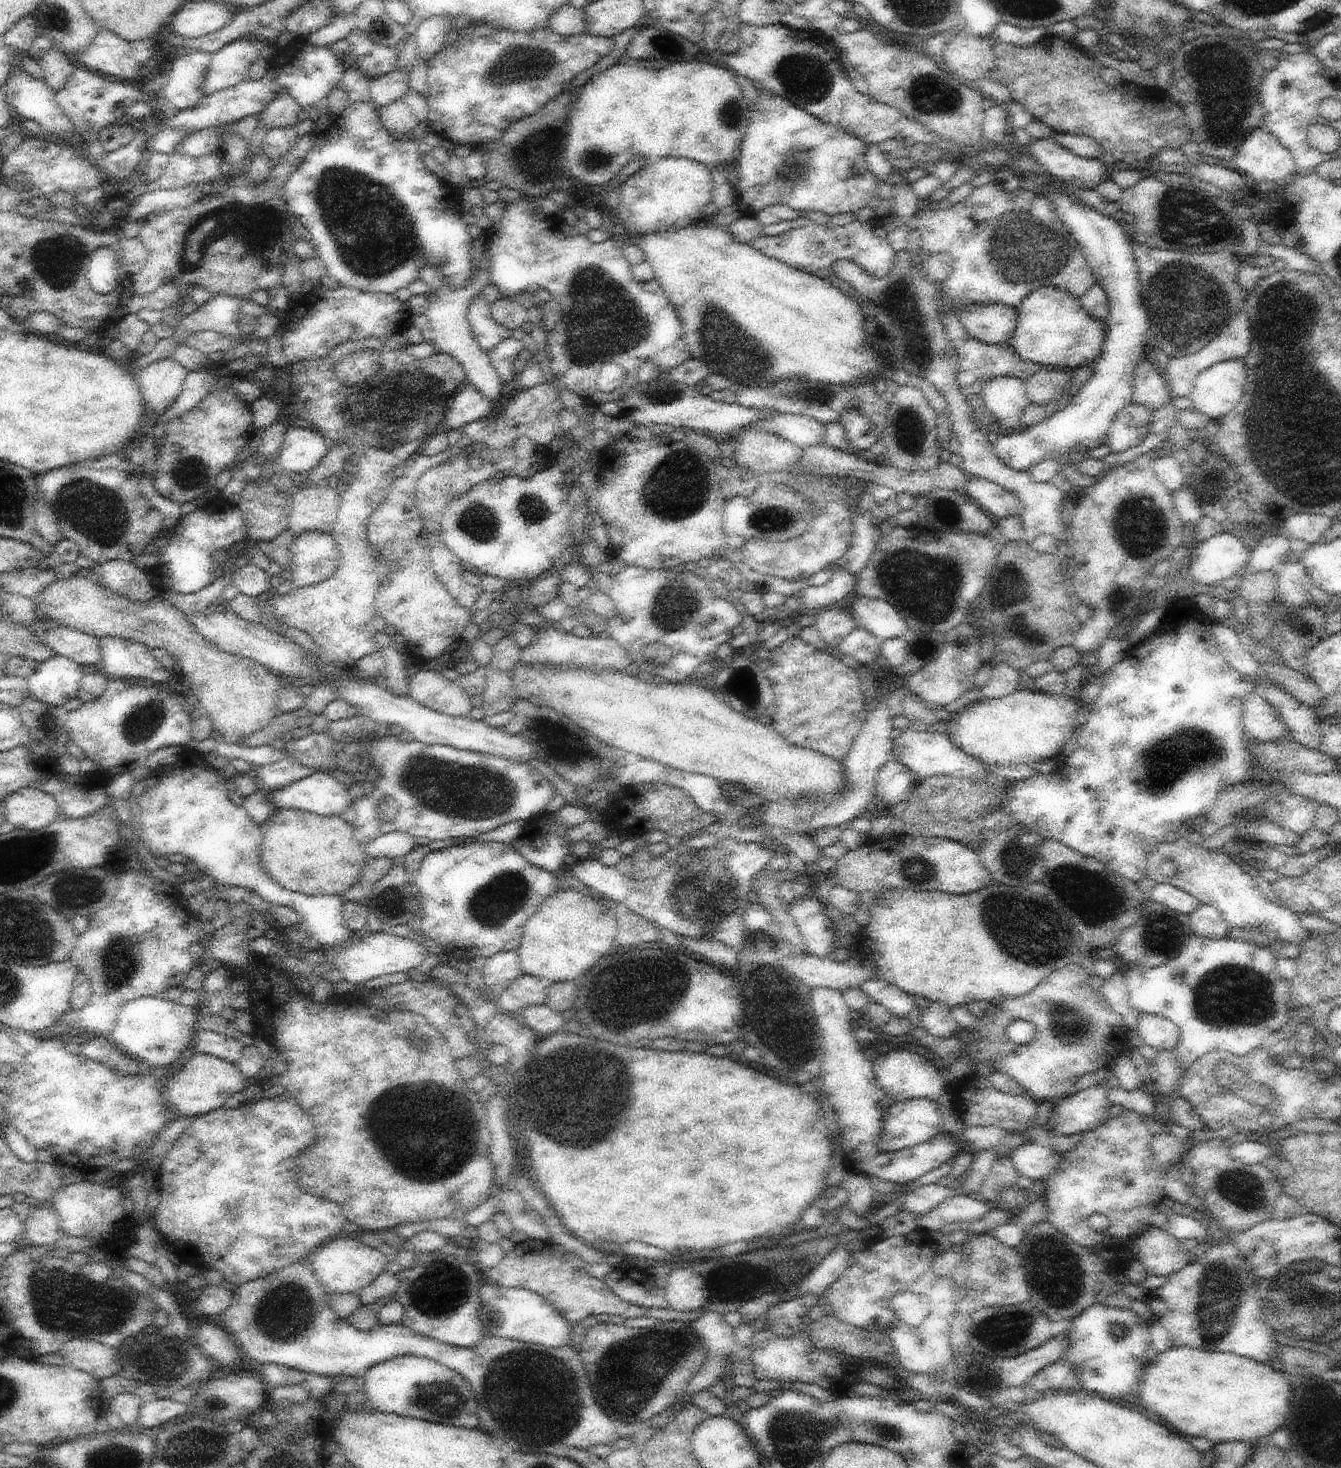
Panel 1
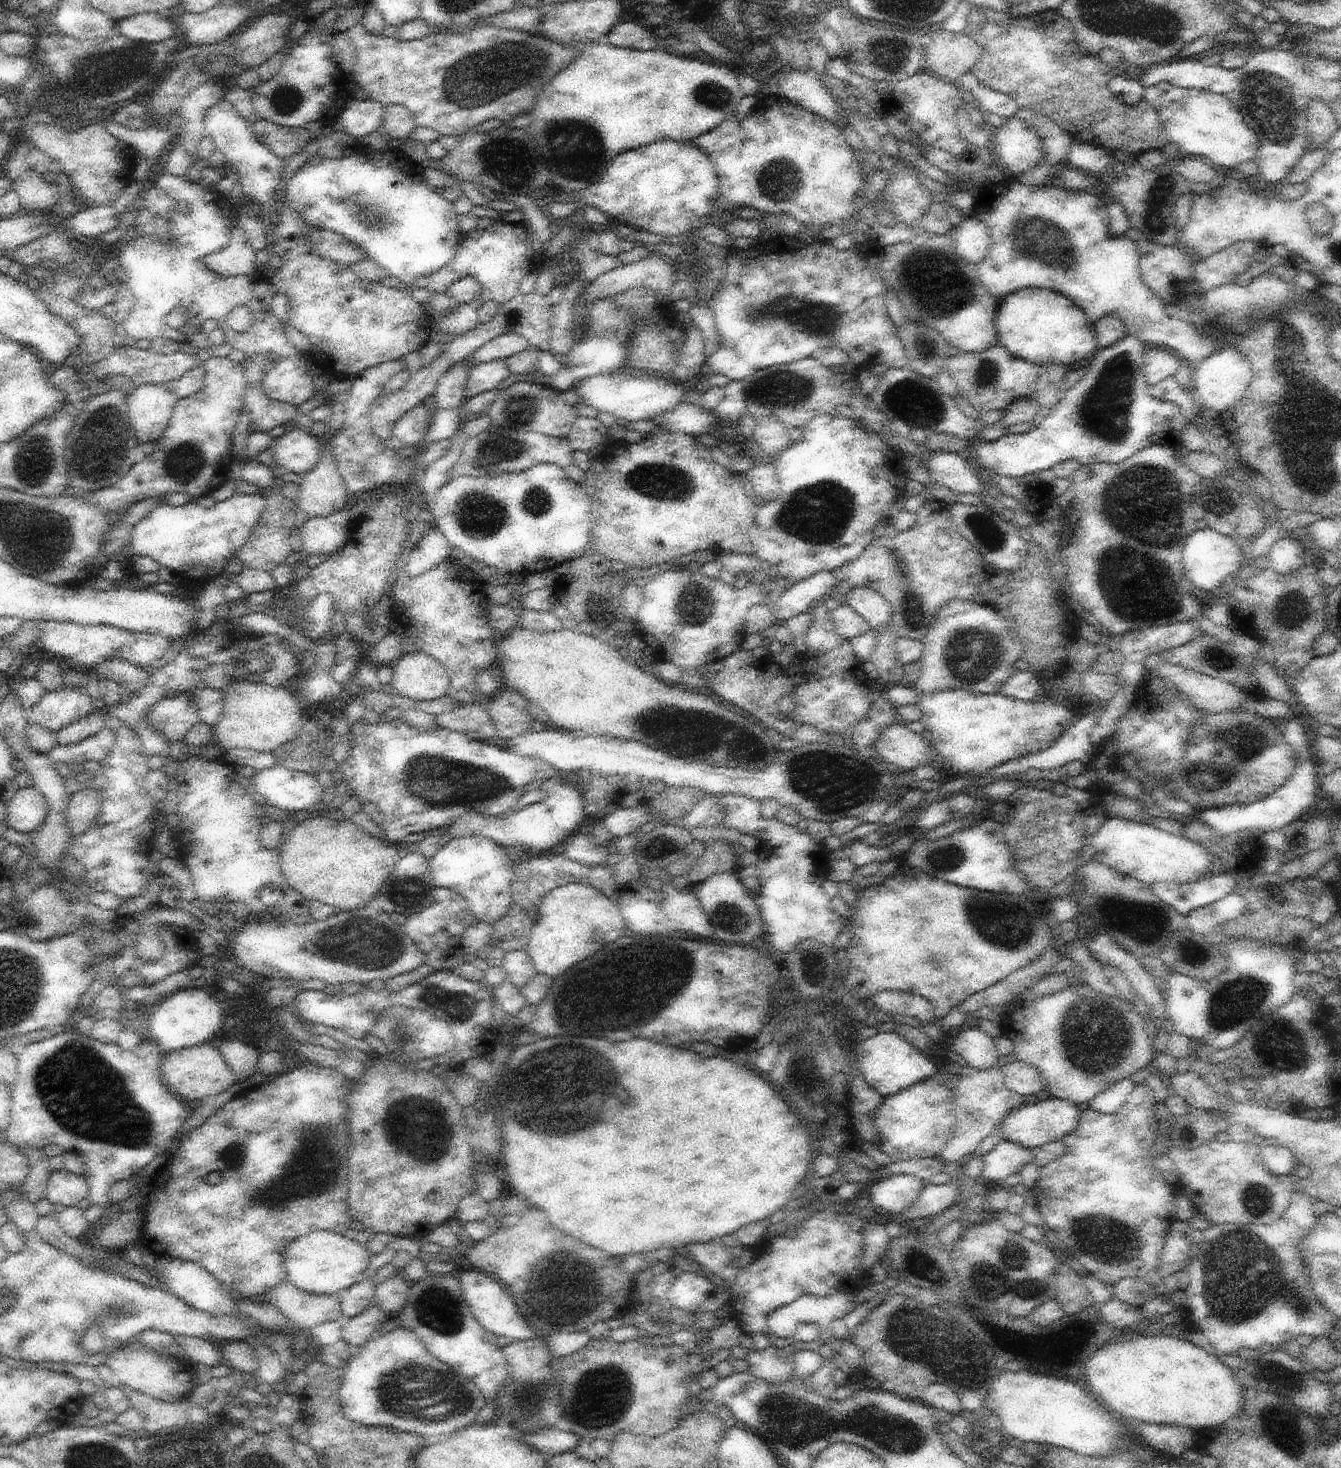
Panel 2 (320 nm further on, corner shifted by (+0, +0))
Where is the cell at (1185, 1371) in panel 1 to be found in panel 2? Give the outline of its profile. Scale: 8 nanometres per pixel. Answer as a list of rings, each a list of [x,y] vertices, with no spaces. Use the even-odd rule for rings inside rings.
[[[1142,1334],[1108,1341],[1085,1360],[1083,1373],[1088,1380],[1086,1386],[1100,1396],[1113,1414],[1118,1414],[1128,1421],[1183,1426],[1195,1432],[1202,1432],[1208,1427],[1222,1427],[1230,1419],[1242,1414],[1243,1390],[1232,1369],[1202,1347],[1172,1335]]]

